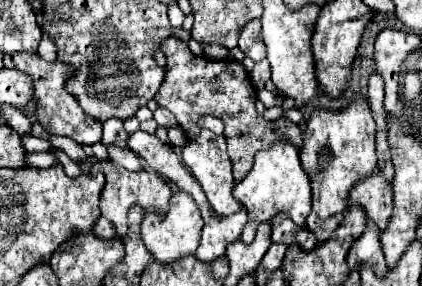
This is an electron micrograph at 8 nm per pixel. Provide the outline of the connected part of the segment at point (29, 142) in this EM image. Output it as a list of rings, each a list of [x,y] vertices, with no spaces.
[[[32,135],[21,136],[21,142],[27,152],[47,152],[53,147],[49,141]]]

